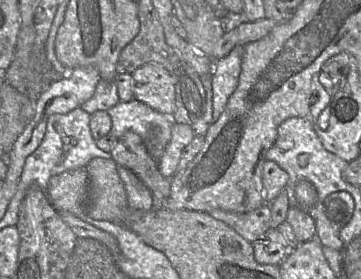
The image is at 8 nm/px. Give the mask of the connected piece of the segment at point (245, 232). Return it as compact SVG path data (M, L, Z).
M263 204L247 213L215 209L210 211L209 215L222 221L251 243L260 240L271 228L270 204Z

